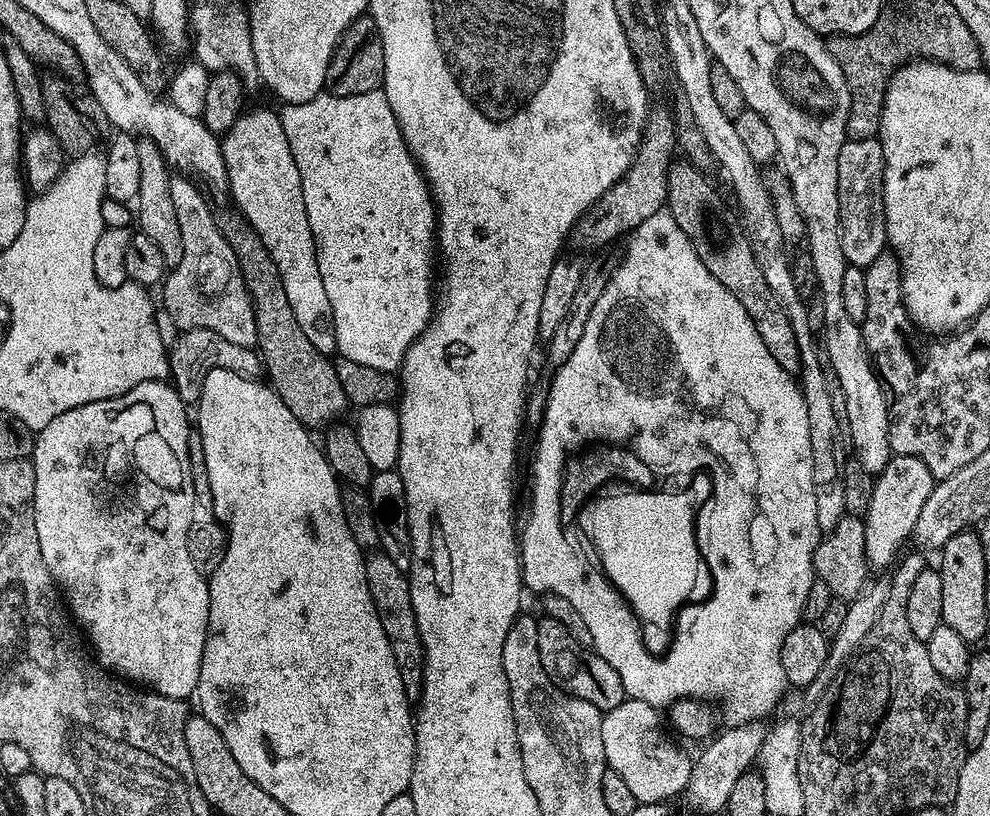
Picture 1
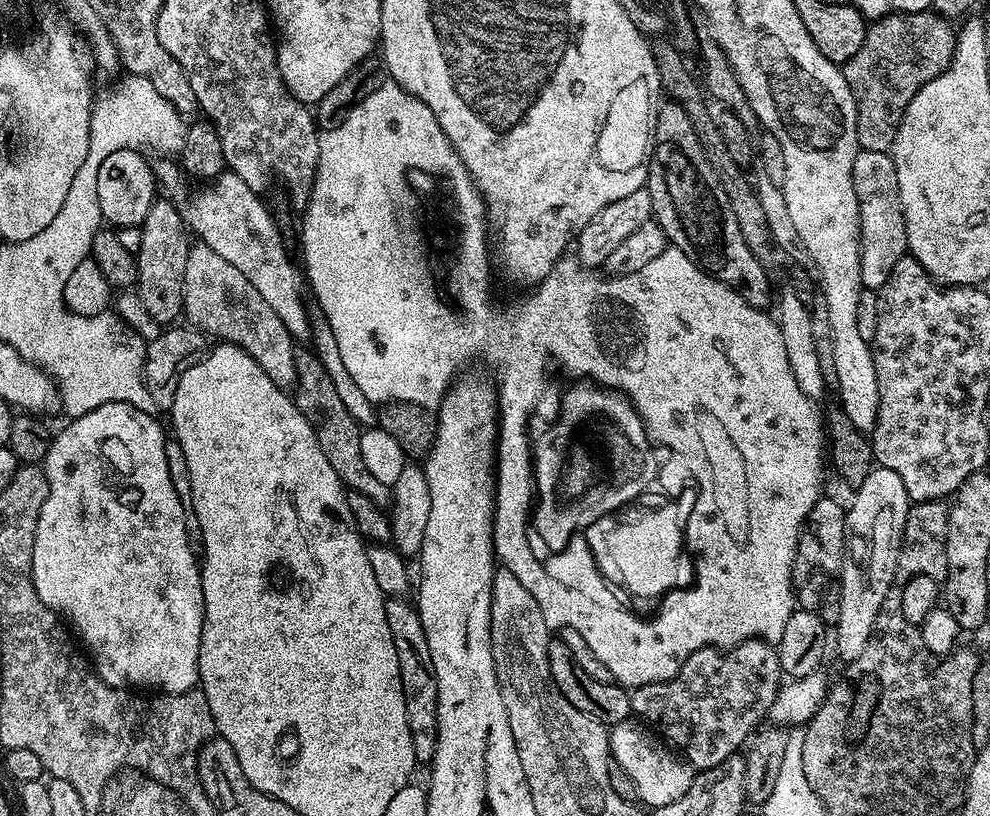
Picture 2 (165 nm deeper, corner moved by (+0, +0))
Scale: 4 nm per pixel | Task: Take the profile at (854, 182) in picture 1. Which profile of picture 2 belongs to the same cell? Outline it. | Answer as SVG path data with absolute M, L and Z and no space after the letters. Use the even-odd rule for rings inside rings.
M859 151L854 158L854 190L860 207L860 273L865 289L875 289L890 278L890 270L908 252L904 215L898 198L898 178L887 152Z

